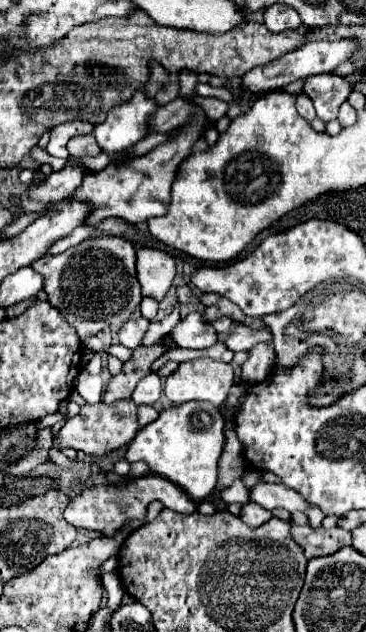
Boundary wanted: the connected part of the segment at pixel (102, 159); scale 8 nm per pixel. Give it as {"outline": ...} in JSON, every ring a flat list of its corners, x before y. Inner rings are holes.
{"outline":[[101,151,97,157,83,157,83,159,75,159,75,157,69,157,69,161,79,161,81,165,85,165,89,171,101,171,101,169,105,169,111,161,109,161,109,153,105,153,105,151]]}

